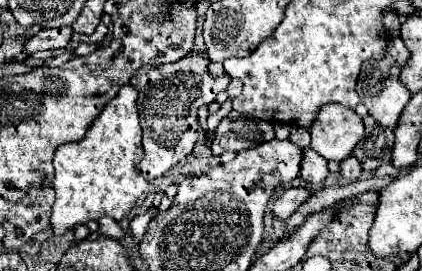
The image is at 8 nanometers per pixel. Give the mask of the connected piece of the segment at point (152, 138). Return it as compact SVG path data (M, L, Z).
M188 55L176 63L158 65L158 67L142 67L138 69L130 83L138 89L138 111L140 125L144 131L142 147L144 159L136 165L136 171L152 181L164 175L170 167L190 155L196 139L198 139L198 121L196 111L200 105L210 105L216 99L216 93L224 91L230 83L230 77L224 75L220 79L210 77L208 59L200 55Z

